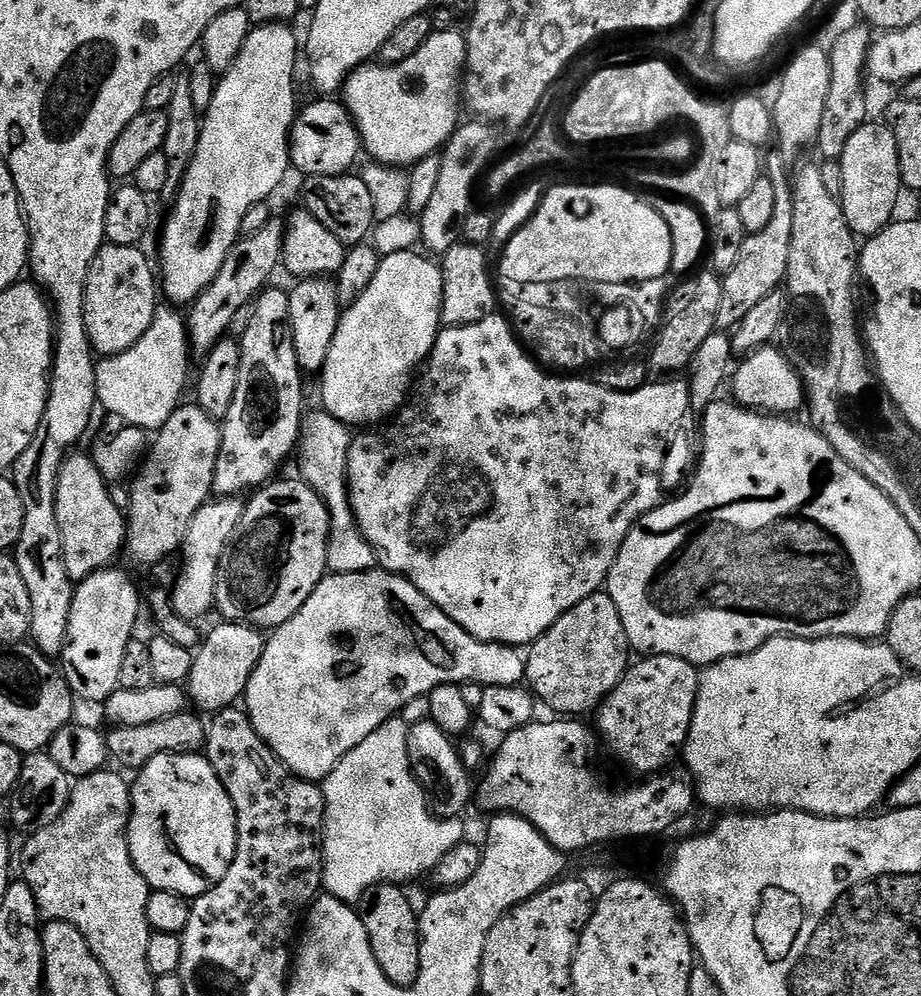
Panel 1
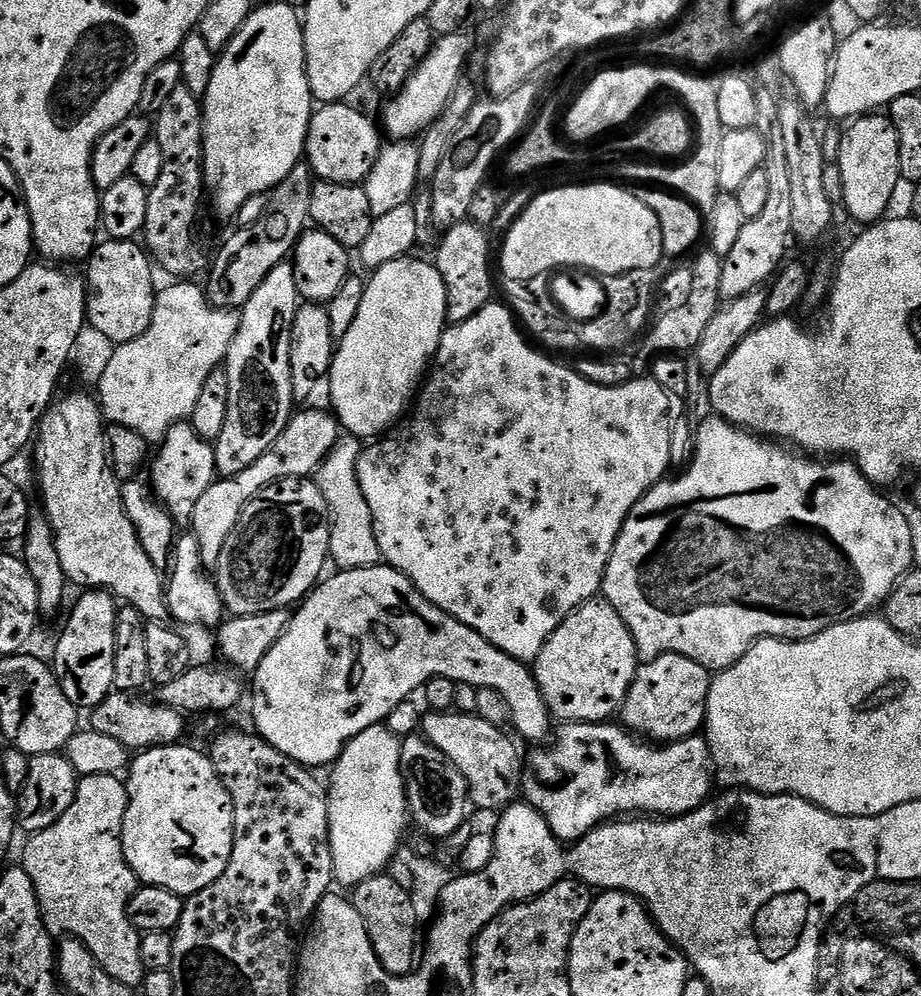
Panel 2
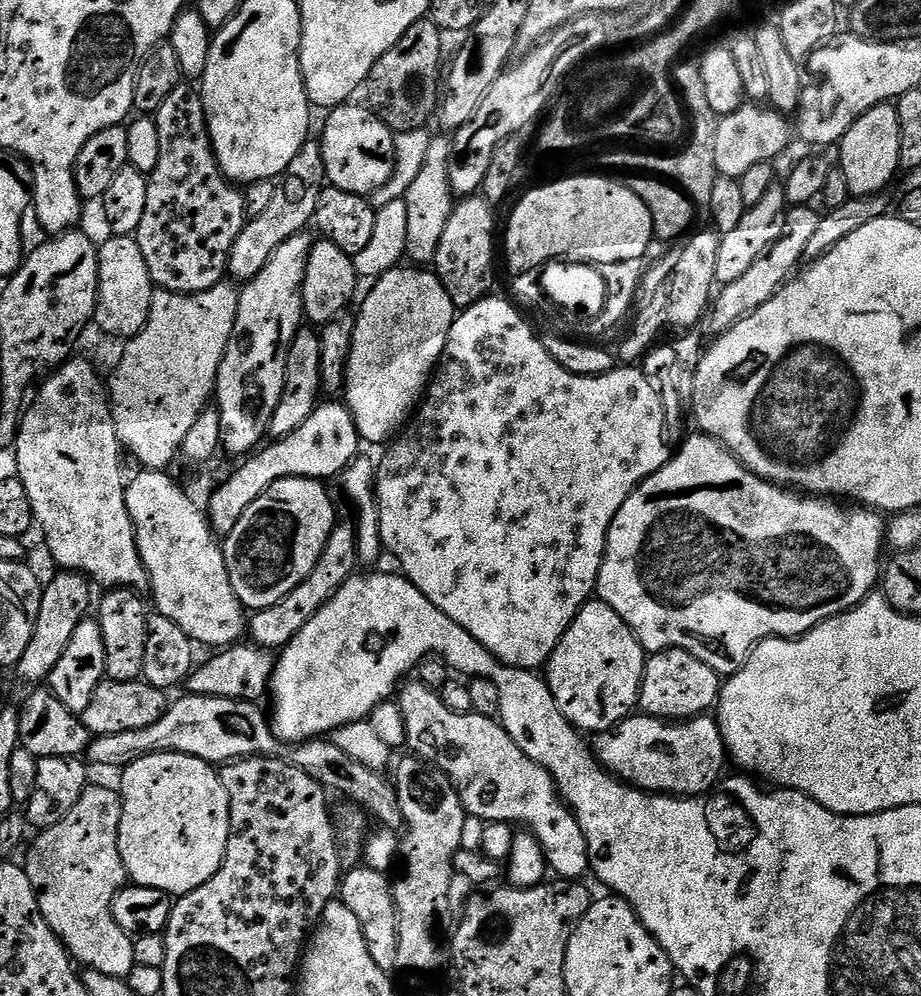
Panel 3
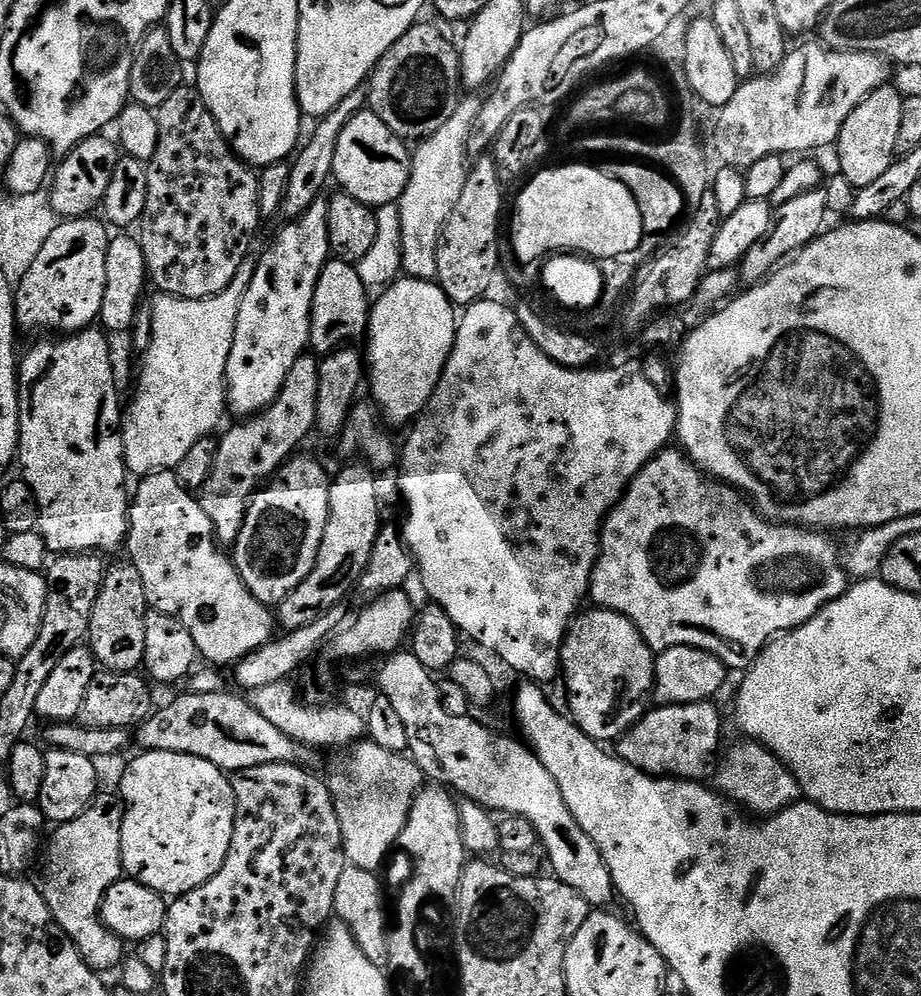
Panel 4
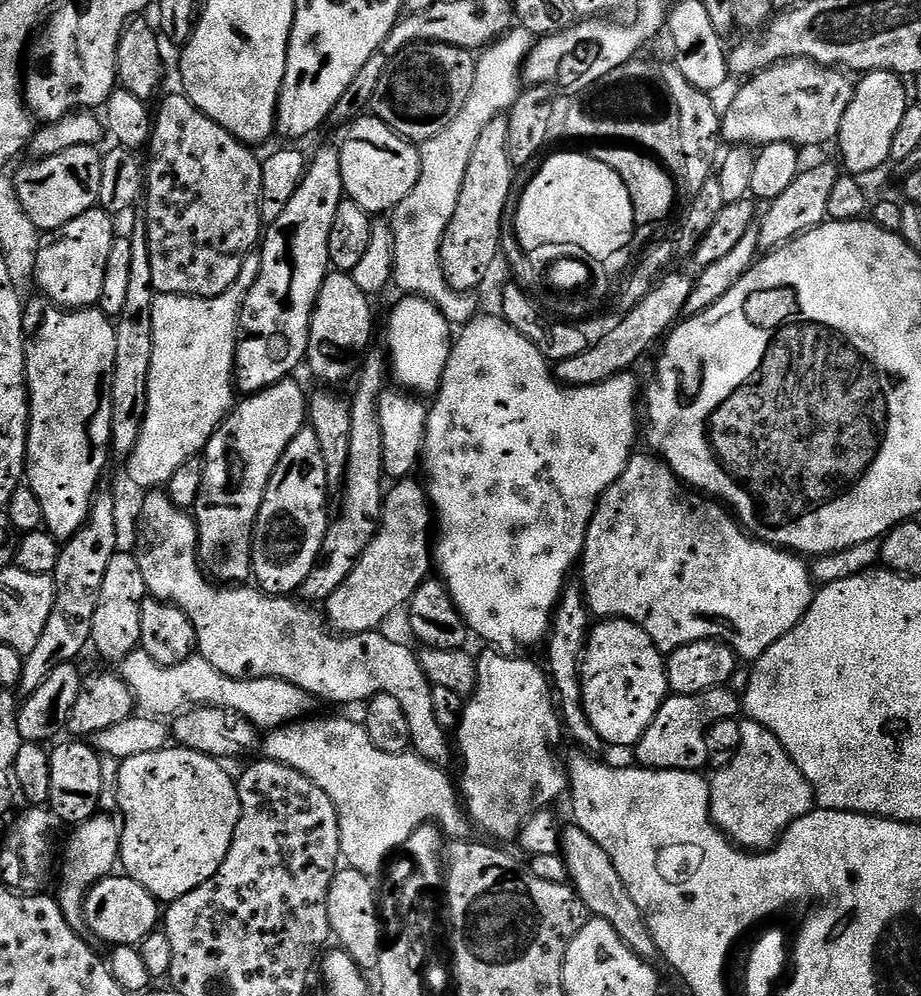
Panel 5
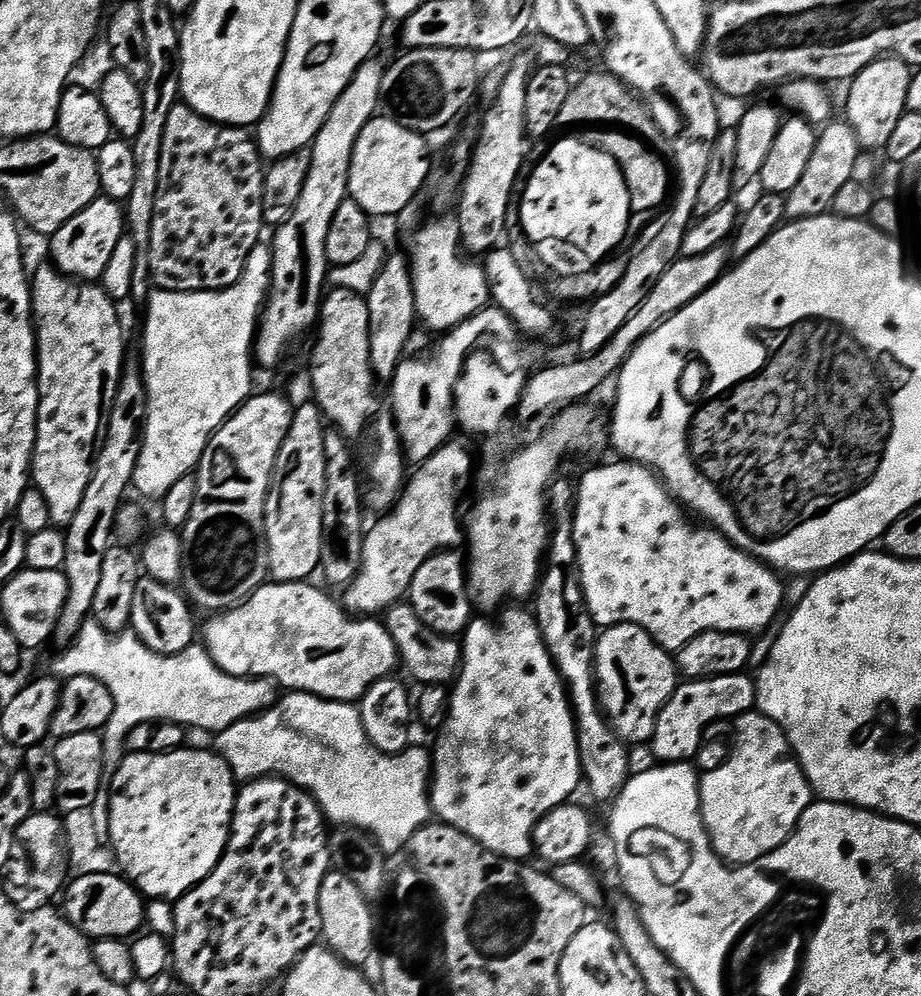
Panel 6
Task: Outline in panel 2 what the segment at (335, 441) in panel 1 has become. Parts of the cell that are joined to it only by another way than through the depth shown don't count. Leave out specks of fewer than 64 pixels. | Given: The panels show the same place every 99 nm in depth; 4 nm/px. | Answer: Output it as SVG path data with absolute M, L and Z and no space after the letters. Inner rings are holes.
M349 434L341 435L340 441L330 450L330 454L322 462L322 466L314 477L318 490L328 503L332 515L330 530L331 563L337 569L349 572L359 568L374 568L381 563L378 538L374 534L374 514L370 514L370 506L366 506L366 494L362 494L362 486L358 478L358 460L362 451L362 440Z

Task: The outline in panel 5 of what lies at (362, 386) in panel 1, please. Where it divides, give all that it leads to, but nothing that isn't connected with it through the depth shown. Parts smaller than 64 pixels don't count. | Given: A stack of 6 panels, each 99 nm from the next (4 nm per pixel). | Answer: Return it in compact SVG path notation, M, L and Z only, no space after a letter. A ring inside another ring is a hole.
M405 295L392 308L388 316L388 348L386 355L390 376L401 389L428 398L440 391L446 362L452 353L454 328L425 296Z

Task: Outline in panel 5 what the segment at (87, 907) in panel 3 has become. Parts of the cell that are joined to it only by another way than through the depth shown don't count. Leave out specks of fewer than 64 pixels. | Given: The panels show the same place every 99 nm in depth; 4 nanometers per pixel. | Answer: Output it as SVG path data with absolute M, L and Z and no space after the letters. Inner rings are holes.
M97 814L79 825L76 832L68 840L64 848L64 865L59 865L60 893L55 893L54 899L60 903L62 914L70 926L80 930L84 923L84 900L88 892L99 880L105 880L113 875L118 868L120 854L120 829L117 817L112 814ZM116 819L116 820L115 820Z

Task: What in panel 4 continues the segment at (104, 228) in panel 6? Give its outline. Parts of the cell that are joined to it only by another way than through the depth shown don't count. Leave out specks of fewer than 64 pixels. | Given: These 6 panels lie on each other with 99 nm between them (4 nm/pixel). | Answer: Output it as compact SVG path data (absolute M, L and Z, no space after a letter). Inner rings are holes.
M96 218L65 219L46 239L30 270L14 288L17 325L53 328L56 334L71 334L91 328L99 321L102 298L106 294L106 250L110 232L99 219L92 219Z

